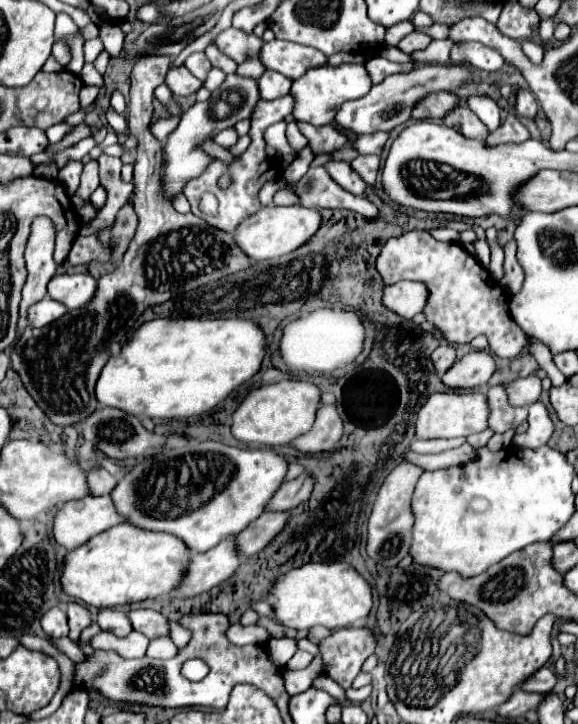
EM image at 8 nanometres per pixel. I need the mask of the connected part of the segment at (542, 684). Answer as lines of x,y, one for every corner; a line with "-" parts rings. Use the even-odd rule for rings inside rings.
540,668
540,670
536,670
536,674
532,674
532,678
528,678
528,682
522,682
518,688
524,692
546,694
554,688
556,682
558,682
558,678
554,672
550,672
548,668

